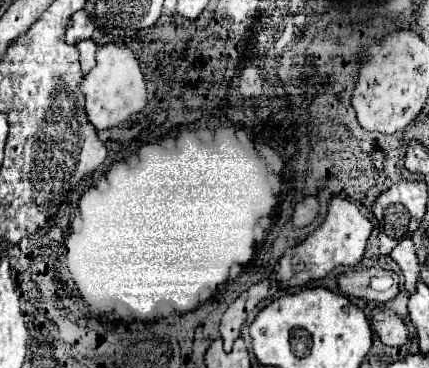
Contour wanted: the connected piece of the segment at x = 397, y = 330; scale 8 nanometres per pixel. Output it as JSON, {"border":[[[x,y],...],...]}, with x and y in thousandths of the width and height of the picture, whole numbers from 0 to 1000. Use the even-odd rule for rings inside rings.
{"border":[[[874,840],[865,883],[897,938],[935,943],[953,921],[953,899],[944,889],[944,872],[925,851],[916,851],[911,840]]]}

